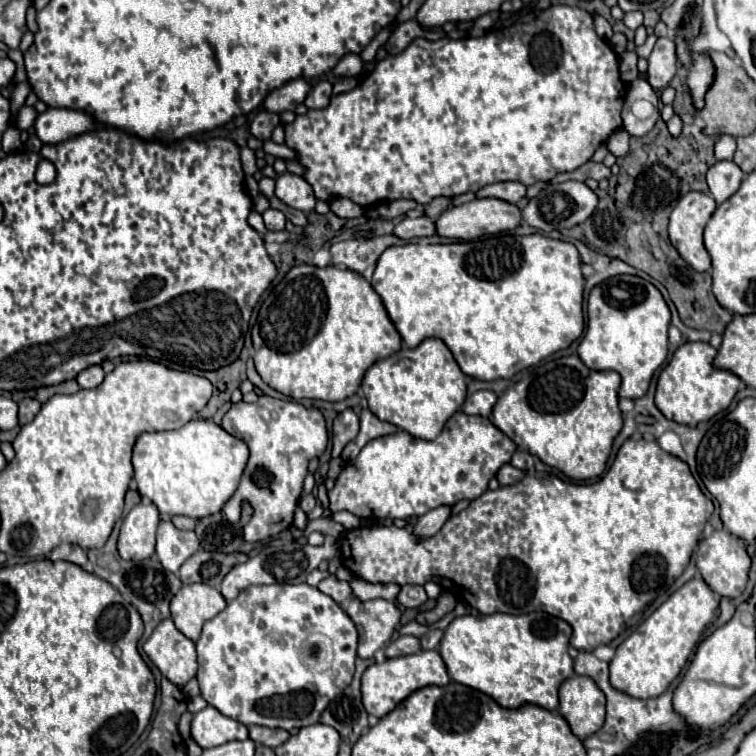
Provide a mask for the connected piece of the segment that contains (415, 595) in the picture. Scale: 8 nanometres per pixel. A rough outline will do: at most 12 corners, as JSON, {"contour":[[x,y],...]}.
{"contour":[[424,586],[401,587],[399,602],[418,608],[428,599]]}

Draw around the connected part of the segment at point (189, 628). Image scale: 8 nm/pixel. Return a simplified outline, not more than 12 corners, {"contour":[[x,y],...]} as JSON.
{"contour":[[209,584],[181,586],[171,600],[175,628],[197,640],[227,606]]}

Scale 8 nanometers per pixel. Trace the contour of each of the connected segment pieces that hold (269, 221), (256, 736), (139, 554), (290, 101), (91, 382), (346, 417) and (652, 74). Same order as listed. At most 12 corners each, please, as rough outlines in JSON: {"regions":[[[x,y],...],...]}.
{"regions":[[[267,208],[263,220],[267,230],[283,230],[285,216]],[[259,726],[249,728],[251,740],[265,746],[279,746],[283,730]],[[137,504],[121,524],[123,560],[155,552],[155,504]],[[291,80],[263,100],[263,110],[295,110],[311,90],[305,80]],[[101,366],[85,368],[77,378],[81,388],[95,388],[103,382]],[[351,408],[333,422],[333,458],[359,432],[359,416]],[[659,38],[649,56],[649,84],[667,88],[677,74],[677,46]]]}

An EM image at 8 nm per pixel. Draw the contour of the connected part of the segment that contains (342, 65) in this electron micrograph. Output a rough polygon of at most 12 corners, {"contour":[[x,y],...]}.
{"contour":[[357,54],[343,56],[333,72],[337,76],[359,76],[363,62]]}

